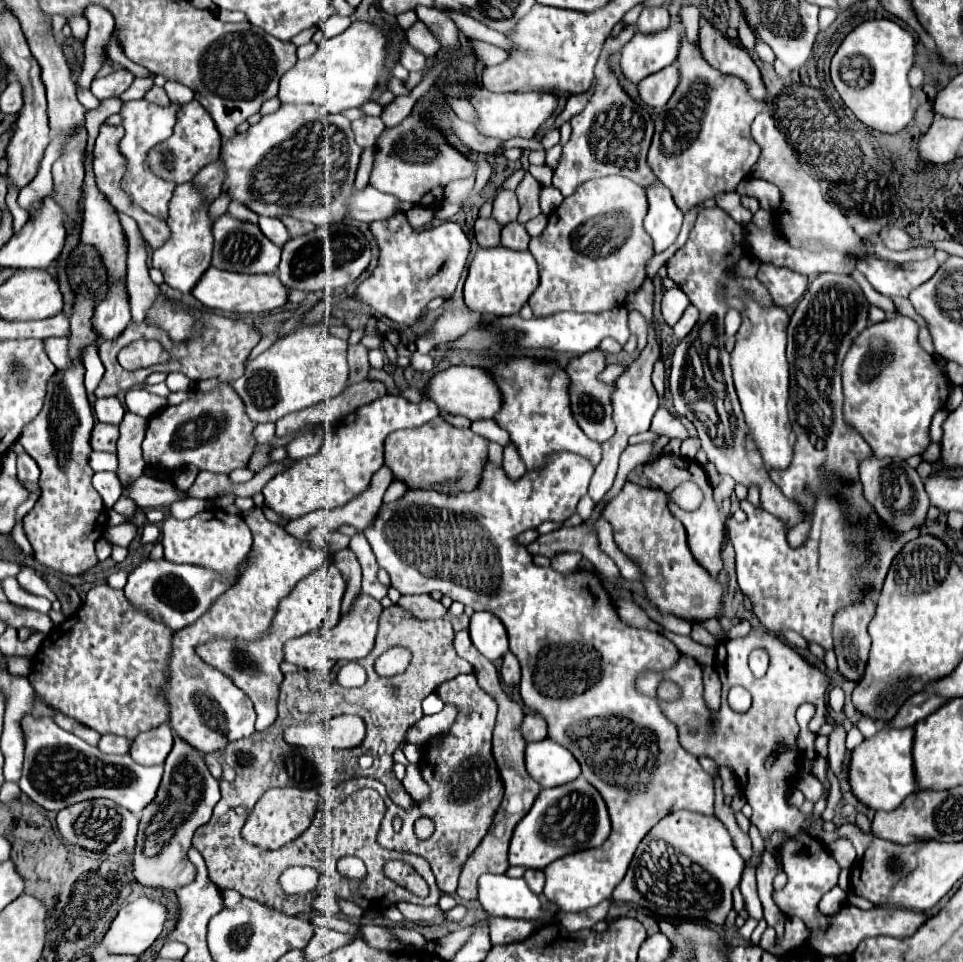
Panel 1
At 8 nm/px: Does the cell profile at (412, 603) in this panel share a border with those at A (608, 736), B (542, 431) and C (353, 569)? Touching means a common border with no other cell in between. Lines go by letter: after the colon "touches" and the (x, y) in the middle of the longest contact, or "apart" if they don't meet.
A: touches (417, 594)
B: apart
C: apart

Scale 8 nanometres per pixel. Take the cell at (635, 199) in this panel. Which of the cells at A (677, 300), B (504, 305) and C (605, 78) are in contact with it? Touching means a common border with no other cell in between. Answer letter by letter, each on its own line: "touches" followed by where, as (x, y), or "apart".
A: apart
B: touches (538, 274)
C: touches (604, 176)

